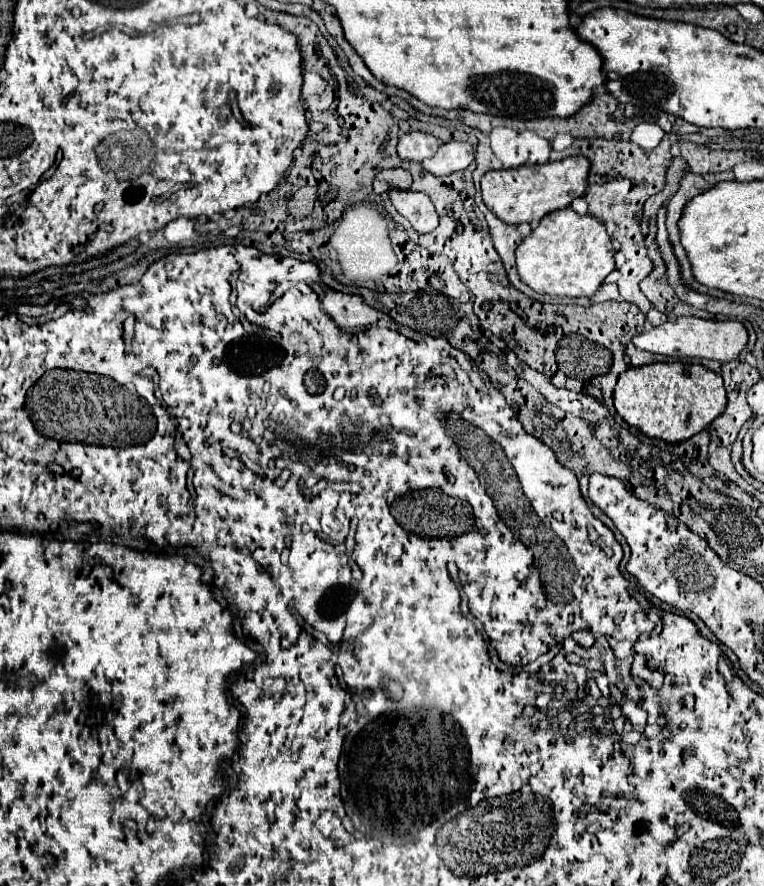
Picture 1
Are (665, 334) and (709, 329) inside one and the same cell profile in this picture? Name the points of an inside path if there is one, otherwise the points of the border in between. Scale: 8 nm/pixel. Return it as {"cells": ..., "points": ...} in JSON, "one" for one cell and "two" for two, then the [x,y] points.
{"cells":"one","points":[[683,336]]}

